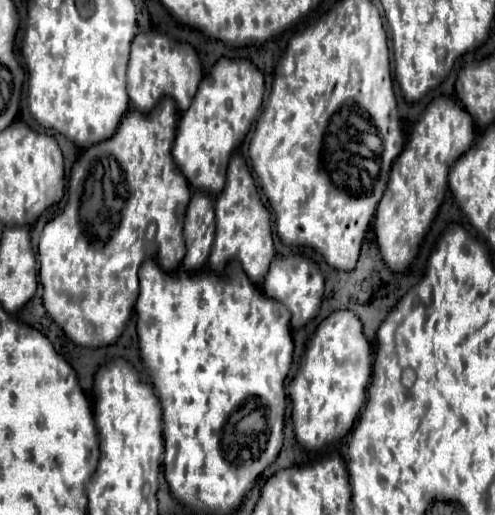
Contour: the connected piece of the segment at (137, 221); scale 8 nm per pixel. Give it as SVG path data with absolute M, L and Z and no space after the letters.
M164 96L150 114L128 110L114 136L88 146L74 162L68 202L42 230L38 244L40 282L44 286L42 302L52 320L76 344L108 346L116 342L138 298L138 268L142 260L156 256L166 270L176 270L186 254L182 224L192 192L172 156L176 116L176 102L170 96Z

